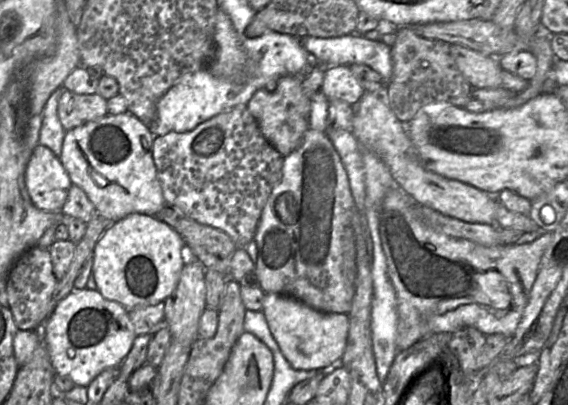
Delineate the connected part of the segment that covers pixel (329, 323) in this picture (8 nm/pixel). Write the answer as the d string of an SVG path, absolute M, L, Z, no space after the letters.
M266 293L262 312L281 352L296 370L323 369L342 357L349 331L348 314L324 313L279 293Z

